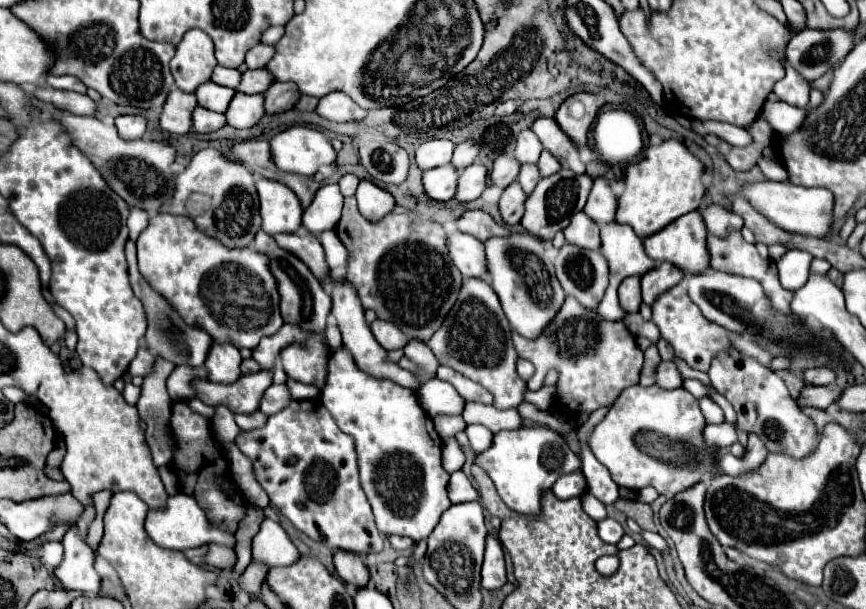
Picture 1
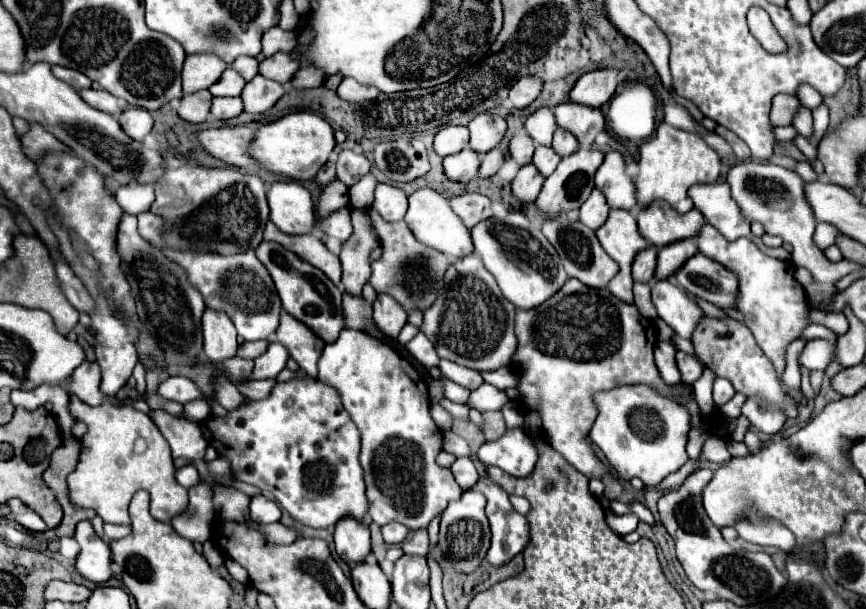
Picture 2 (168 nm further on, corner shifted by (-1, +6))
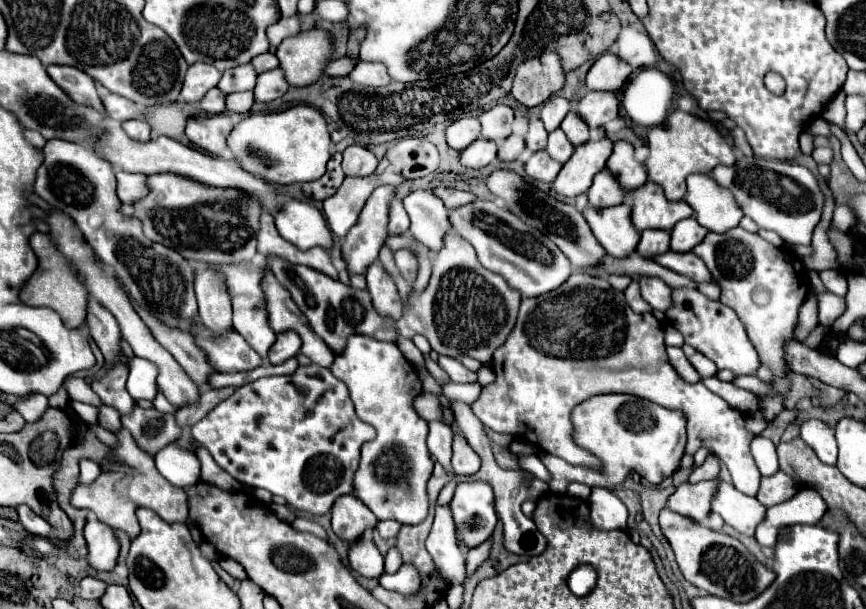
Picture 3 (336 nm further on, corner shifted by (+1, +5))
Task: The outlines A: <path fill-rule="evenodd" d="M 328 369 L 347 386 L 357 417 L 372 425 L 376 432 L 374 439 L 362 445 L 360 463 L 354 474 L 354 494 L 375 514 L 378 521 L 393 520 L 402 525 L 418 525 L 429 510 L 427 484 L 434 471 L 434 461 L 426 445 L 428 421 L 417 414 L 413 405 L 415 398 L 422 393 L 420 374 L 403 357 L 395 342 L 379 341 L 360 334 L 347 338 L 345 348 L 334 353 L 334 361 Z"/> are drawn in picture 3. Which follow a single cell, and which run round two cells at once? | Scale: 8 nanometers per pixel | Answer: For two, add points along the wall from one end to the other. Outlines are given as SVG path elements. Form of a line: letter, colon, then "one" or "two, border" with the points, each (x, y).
A: one

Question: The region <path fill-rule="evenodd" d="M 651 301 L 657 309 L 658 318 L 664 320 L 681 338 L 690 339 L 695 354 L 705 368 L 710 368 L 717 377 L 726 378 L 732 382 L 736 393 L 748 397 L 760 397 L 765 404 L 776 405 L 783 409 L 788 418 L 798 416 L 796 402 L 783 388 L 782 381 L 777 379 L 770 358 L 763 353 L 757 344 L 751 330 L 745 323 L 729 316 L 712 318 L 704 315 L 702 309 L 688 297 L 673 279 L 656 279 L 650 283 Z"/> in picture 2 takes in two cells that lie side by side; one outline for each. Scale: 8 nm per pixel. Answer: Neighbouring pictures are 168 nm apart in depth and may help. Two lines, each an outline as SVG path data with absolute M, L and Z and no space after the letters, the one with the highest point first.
M656 279L650 283L651 301L658 318L664 320L681 338L690 339L703 318L703 311L673 279Z
M703 315L696 330L693 330L690 340L695 354L705 368L710 368L717 377L731 381L736 393L745 394L748 397L760 397L765 404L776 405L777 408L783 409L790 419L798 416L796 402L789 396L788 390L783 388L782 381L777 379L773 363L763 353L745 323L729 316L712 318Z

